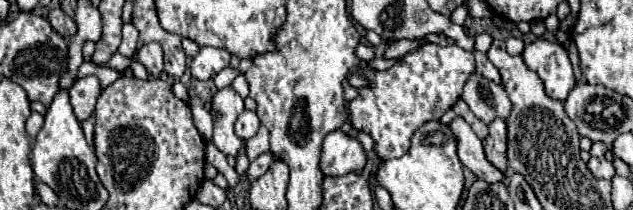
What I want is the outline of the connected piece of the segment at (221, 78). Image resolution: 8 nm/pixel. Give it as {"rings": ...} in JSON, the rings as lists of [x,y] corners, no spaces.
{"rings":[[[225,67],[223,71],[219,71],[219,73],[215,75],[215,85],[217,85],[219,89],[223,89],[223,87],[231,85],[231,81],[233,81],[237,75],[241,75],[241,73],[239,73],[239,69],[231,69],[231,67]]]}

